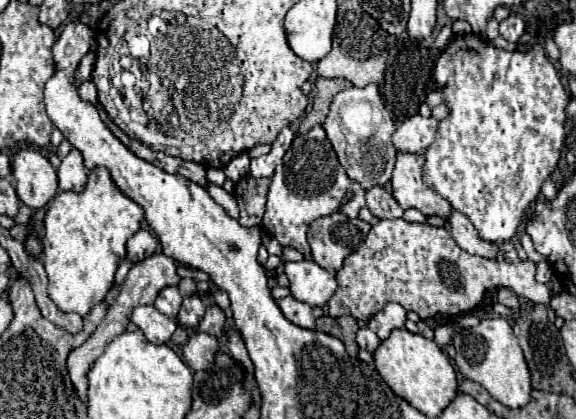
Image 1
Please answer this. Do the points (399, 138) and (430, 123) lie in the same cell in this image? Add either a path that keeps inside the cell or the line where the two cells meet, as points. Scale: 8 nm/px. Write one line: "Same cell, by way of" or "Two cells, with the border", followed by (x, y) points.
Same cell, by way of (411, 126)

